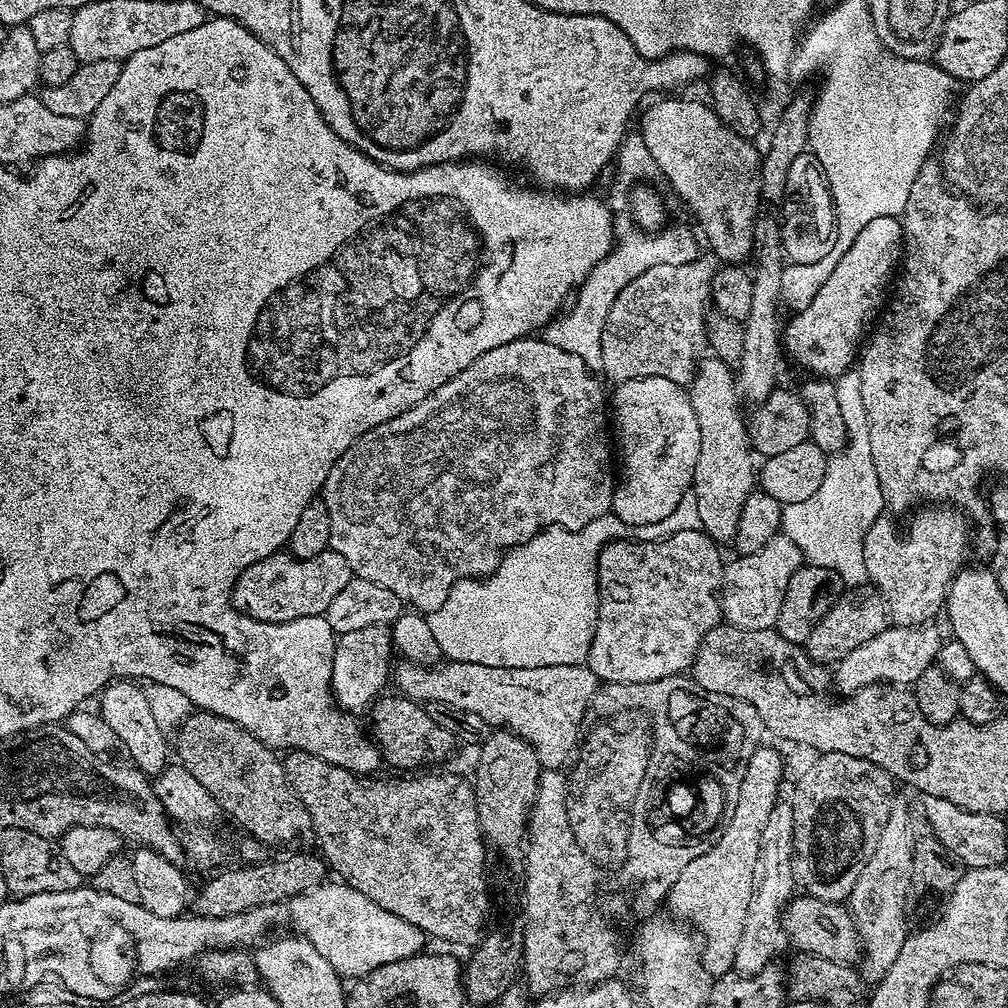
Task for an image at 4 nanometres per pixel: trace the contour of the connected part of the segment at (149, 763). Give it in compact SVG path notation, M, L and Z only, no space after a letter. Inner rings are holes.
M129 679L112 681L100 693L99 700L100 716L110 725L114 734L118 735L121 747L127 750L132 758L131 763L149 778L159 776L170 762L168 757L170 742L151 713L150 702L145 696L144 688Z

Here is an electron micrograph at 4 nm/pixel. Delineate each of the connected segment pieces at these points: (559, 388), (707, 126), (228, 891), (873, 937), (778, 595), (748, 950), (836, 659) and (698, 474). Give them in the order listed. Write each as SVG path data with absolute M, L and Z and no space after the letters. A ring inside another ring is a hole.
M532 334L502 346L494 346L494 350L470 362L470 366L450 378L450 382L438 386L438 390L418 402L418 406L362 434L348 447L346 454L334 462L322 489L326 510L330 510L329 549L346 558L355 579L378 582L378 586L394 590L394 594L398 594L405 605L421 614L431 614L442 606L442 602L446 602L450 590L460 580L491 576L508 549L524 544L546 528L559 526L577 532L582 526L594 522L594 518L609 515L618 480L612 477L614 444L610 439L610 408L599 379L601 377L588 368L586 362L578 358L578 354L570 354L570 350L558 350L558 346Z
M660 98L657 104L652 104L648 109L645 107L643 109L644 117L640 120L640 125L638 125L638 131L640 137L644 142L646 142L646 150L650 150L650 158L654 158L656 163L656 171L662 177L665 176L668 179L668 184L677 192L678 195L684 199L684 204L689 208L690 211L696 215L696 220L698 223L704 227L704 236L708 239L707 247L711 251L716 252L718 258L722 262L727 262L730 264L743 265L745 263L744 259L751 257L754 252L754 237L756 235L756 222L760 204L762 205L762 197L760 194L760 162L762 159L761 149L756 149L751 139L746 136L739 136L734 134L734 130L727 128L723 122L718 118L718 114L709 106L707 103L704 104L700 100L672 100L676 98Z
M296 852L293 854L293 856L282 857L281 860L271 860L271 858L268 858L268 859L265 859L263 862L248 862L240 867L244 867L244 868L225 867L223 870L220 870L220 871L225 870L225 872L220 872L217 874L217 876L210 877L209 880L206 881L205 884L201 886L200 893L198 893L197 896L195 893L195 896L194 896L195 915L209 916L210 918L222 918L223 916L229 916L230 914L242 914L246 910L252 910L254 908L261 908L262 906L266 906L267 904L271 904L273 906L279 906L279 904L281 903L280 905L283 905L285 902L289 900L293 900L293 898L295 898L295 896L297 896L298 894L302 894L306 890L314 890L316 887L319 886L319 884L325 883L327 876L324 876L324 875L326 874L329 875L329 872L330 872L328 865L324 863L323 859L321 859L319 855L313 854L313 856L311 856L311 854L308 852Z
M893 803L890 818L882 828L882 838L878 838L878 846L874 854L870 854L870 862L862 866L862 874L858 874L858 882L854 882L852 893L846 901L860 935L862 955L858 961L858 971L872 986L879 984L890 966L894 966L898 950L902 950L910 935L910 924L904 914L904 893L906 886L910 885L912 873L913 819L913 813L908 813L906 805Z
M778 534L762 546L762 550L754 550L754 554L737 555L736 560L729 559L724 566L724 582L720 607L727 623L742 630L766 630L776 627L776 619L782 610L782 598L786 598L786 586L790 586L790 578L805 563L804 555L786 538Z
M778 802L770 810L770 818L766 818L766 827L762 830L762 842L758 850L758 862L754 862L754 886L750 894L750 907L746 909L746 922L742 926L742 939L738 942L738 950L734 950L733 969L739 975L753 976L777 959L780 947L785 947L786 937L780 927L780 917L794 895L792 879L792 839L794 838L794 814L791 803Z
M871 586L848 588L841 591L827 614L816 623L814 630L810 630L806 651L816 664L835 666L850 654L850 650L858 650L862 642L870 642L870 638L884 631L885 627L886 609L880 593Z
M715 358L701 359L696 365L688 388L688 397L694 406L694 418L698 418L700 453L698 466L694 466L694 478L690 494L698 502L700 528L721 546L731 545L736 539L738 518L742 518L742 506L754 491L758 472L752 468L753 449L750 447L745 417L740 417L742 396L733 369Z

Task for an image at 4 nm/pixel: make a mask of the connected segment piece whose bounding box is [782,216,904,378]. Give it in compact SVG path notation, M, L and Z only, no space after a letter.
M897 217L874 218L874 222L868 223L856 235L852 245L844 251L838 266L834 266L834 274L830 274L830 278L826 278L826 282L822 282L822 290L818 290L818 294L814 294L814 302L810 302L810 306L799 309L793 315L796 317L789 324L787 321L783 325L782 348L787 359L789 356L798 367L805 368L808 374L816 378L839 378L843 372L849 371L857 363L858 353L865 343L866 333L869 331L868 323L872 319L874 319L873 321L877 319L878 313L885 303L884 287L888 283L891 285L897 275L903 247L904 225Z

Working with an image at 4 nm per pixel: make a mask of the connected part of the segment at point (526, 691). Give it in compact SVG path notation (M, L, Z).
M457 660L439 666L397 663L394 684L409 700L446 702L486 718L493 729L518 734L534 746L541 765L548 770L563 769L573 759L582 736L584 712L598 687L595 674L584 664L507 668Z

